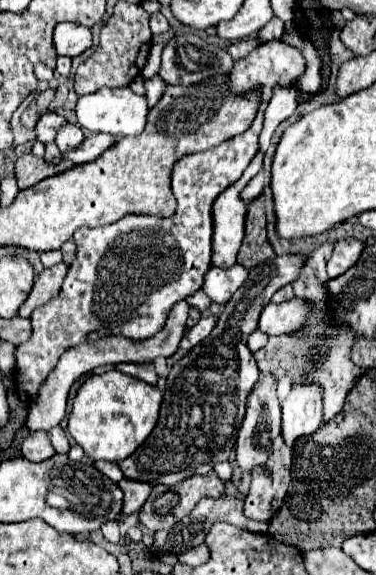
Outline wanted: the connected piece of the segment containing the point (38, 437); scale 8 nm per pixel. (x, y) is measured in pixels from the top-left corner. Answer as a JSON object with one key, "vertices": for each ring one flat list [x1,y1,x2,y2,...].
{"vertices":[[45,431,31,433,31,435,23,441,21,451,23,451,23,457,29,459,29,461,45,461,45,459,49,459,49,457,55,455,55,449,51,447]]}

